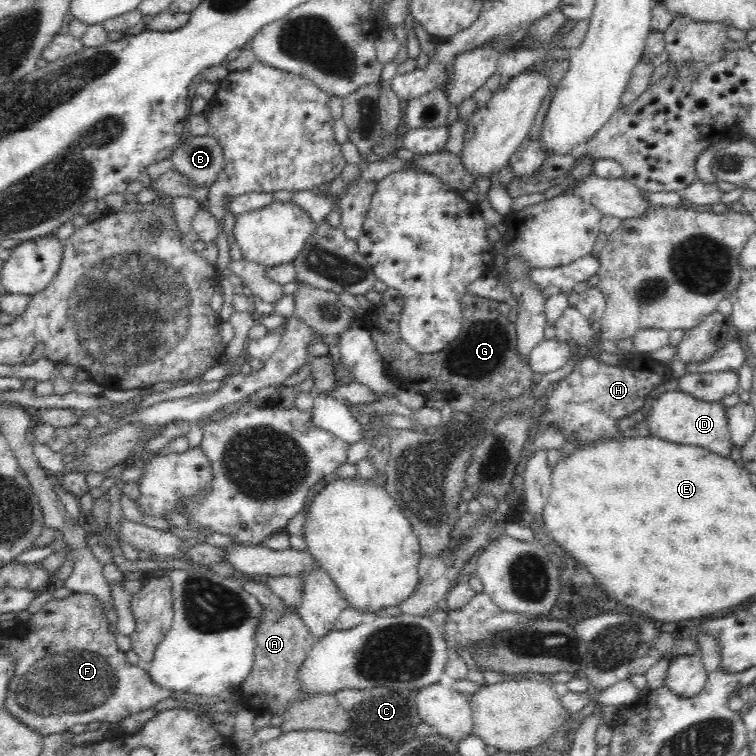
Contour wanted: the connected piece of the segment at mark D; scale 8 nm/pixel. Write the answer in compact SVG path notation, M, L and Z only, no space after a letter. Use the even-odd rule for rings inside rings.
M677 388L666 390L653 400L650 413L643 418L643 421L652 436L668 442L702 447L720 456L728 457L736 455L736 450L730 441L726 409L721 401L698 400L695 396L690 396Z

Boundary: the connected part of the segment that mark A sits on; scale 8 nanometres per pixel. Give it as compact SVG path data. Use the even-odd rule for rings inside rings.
M262 605L262 614L258 628L254 632L254 661L251 672L238 684L236 693L240 697L239 705L247 707L256 716L283 715L297 699L301 699L298 672L312 650L315 638L312 637L298 608L282 610Z

